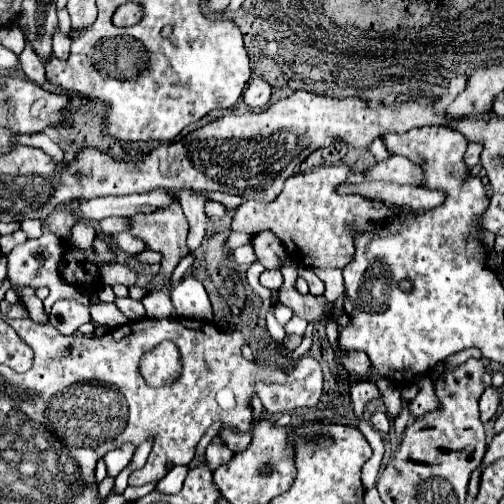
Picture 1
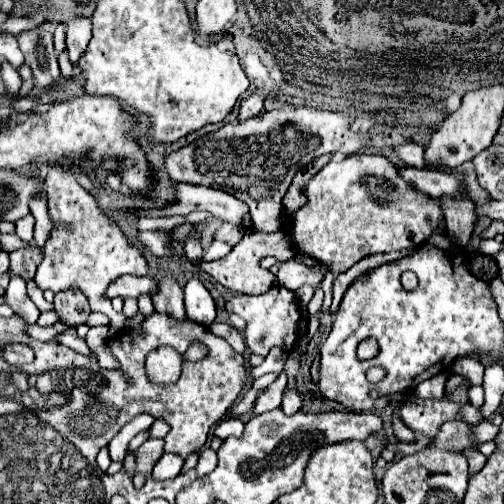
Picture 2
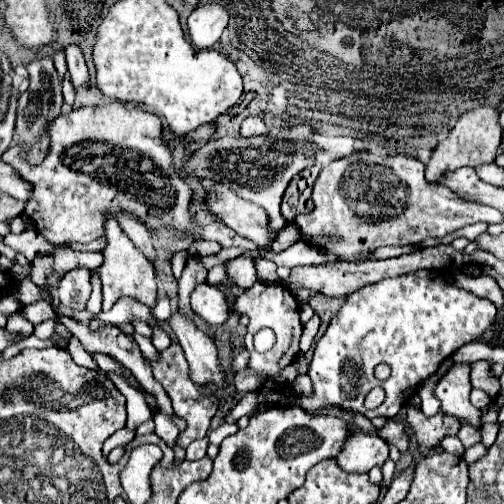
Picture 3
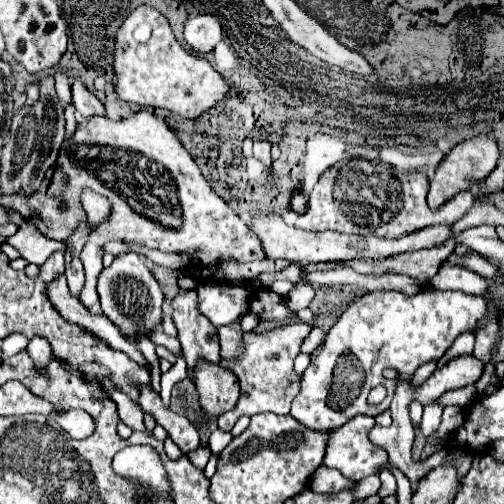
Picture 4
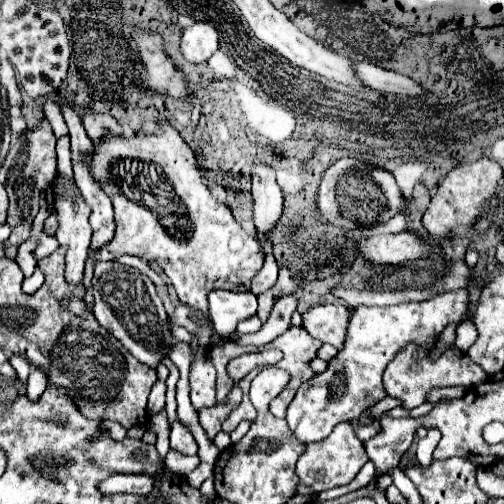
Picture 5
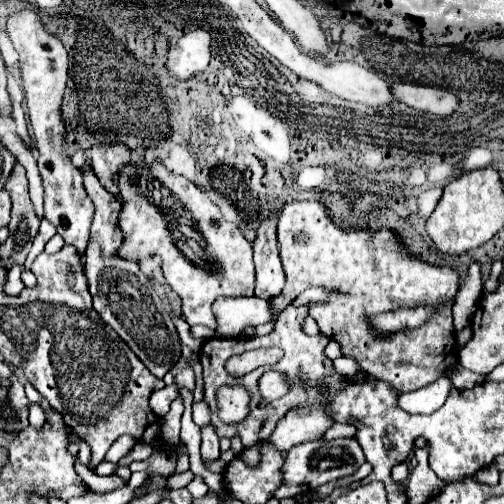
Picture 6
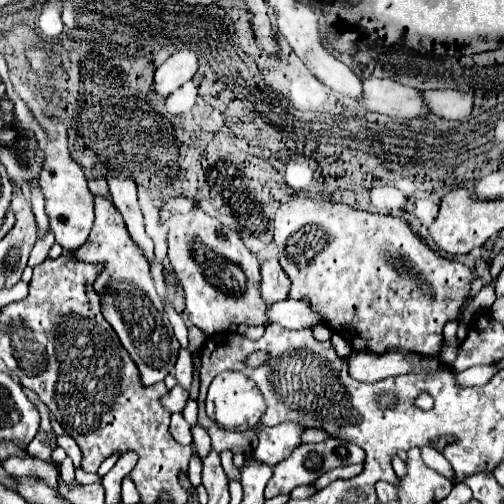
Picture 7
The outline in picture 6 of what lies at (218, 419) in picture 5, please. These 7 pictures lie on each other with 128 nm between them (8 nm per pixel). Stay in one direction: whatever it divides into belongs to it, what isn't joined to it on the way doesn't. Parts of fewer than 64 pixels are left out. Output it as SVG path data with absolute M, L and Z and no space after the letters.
M206 424L202 430L202 458L204 460L218 460L220 458L220 444L216 436L216 428Z

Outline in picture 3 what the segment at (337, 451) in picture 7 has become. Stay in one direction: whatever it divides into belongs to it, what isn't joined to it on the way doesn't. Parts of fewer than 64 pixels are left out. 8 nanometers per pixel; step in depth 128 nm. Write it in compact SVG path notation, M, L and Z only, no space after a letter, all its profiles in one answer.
M354 430L342 452L336 456L338 464L346 472L368 472L374 466L382 466L388 458L388 444L378 434L366 434Z

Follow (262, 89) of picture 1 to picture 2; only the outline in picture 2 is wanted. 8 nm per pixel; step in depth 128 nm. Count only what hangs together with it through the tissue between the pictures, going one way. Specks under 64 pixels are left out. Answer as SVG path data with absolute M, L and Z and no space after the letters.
M248 94L242 104L240 104L240 112L238 112L238 118L240 120L246 120L250 116L256 116L262 112L262 106L264 106L264 96L260 94Z

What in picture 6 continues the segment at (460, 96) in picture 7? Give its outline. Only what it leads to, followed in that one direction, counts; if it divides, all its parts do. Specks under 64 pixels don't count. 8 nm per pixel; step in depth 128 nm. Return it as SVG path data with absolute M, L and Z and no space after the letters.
M392 82L392 96L396 96L398 102L441 117L452 115L458 106L458 98L454 98L454 94L448 90L412 82Z

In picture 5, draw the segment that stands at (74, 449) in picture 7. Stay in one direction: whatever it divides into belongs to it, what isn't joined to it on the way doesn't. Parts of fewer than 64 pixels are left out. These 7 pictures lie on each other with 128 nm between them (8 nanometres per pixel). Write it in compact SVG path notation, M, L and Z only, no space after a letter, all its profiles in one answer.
M138 474L138 476L112 476L98 486L102 494L116 494L116 492L130 492L130 494L148 494L152 490L152 476Z

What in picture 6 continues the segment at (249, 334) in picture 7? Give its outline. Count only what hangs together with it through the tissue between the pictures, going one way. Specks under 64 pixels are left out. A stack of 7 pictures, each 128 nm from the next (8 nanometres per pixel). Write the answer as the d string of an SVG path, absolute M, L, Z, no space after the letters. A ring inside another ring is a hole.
M292 202L286 204L278 216L278 250L286 282L284 290L269 300L273 307L272 320L256 327L257 336L269 334L288 303L308 288L336 288L342 294L328 302L310 304L310 316L318 322L320 334L336 340L342 356L354 358L368 376L384 380L402 394L446 376L458 364L454 354L456 332L452 326L452 298L458 292L458 274L452 268L428 266L410 258L390 228L380 228L374 236L366 230L344 230L332 222L320 202ZM440 300L448 304L424 326L398 332L390 338L378 338L366 322L368 314L420 304L436 306Z

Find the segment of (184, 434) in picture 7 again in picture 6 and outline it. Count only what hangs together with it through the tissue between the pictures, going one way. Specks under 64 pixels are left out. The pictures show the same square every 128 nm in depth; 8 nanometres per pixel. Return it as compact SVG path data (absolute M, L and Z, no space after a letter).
M176 398L170 406L170 412L162 418L162 442L176 446L180 442L180 418L184 412L182 398Z

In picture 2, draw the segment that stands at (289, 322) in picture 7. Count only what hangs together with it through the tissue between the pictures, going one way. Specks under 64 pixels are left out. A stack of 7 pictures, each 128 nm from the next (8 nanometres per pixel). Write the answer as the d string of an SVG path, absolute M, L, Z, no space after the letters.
M190 278L188 284L184 286L184 308L186 316L202 326L210 326L216 318L214 300L210 292L204 288L204 284L196 278Z

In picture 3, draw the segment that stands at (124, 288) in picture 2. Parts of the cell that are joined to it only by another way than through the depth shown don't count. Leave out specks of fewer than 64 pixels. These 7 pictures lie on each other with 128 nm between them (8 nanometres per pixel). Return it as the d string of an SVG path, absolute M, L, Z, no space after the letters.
M158 296L154 308L150 308L150 310L152 310L154 318L158 318L158 320L166 320L166 318L170 318L170 314L172 314L170 298L168 298L168 296Z

